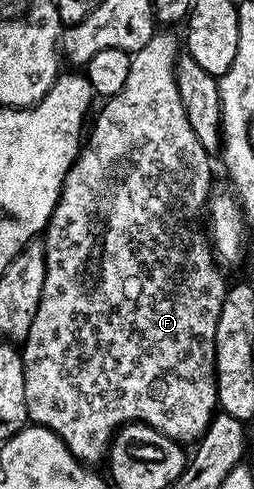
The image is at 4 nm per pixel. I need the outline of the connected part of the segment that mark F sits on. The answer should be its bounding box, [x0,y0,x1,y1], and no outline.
[20,30,227,465]

